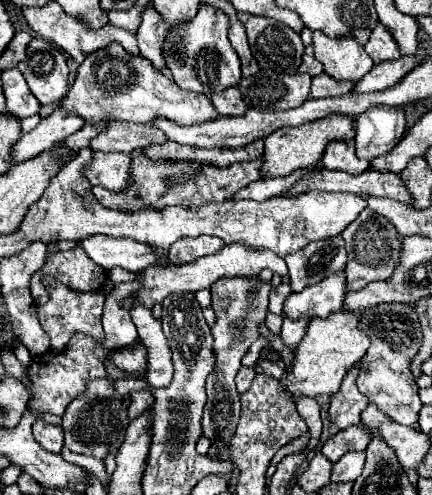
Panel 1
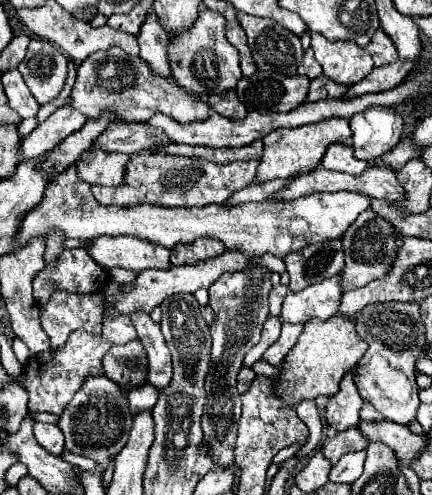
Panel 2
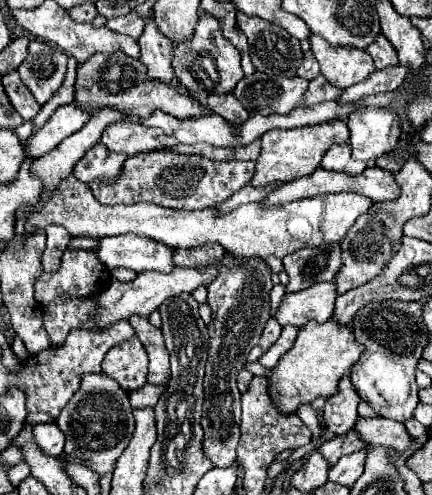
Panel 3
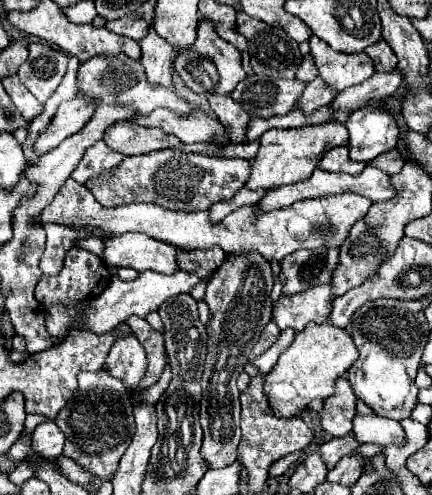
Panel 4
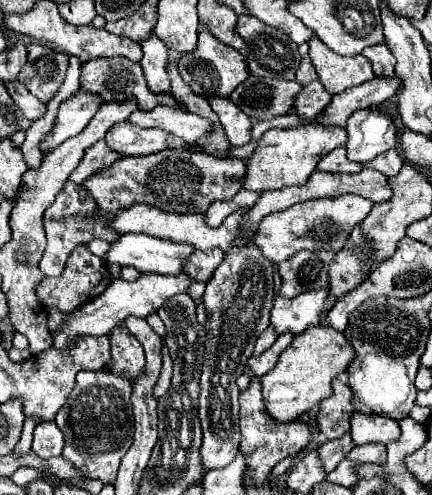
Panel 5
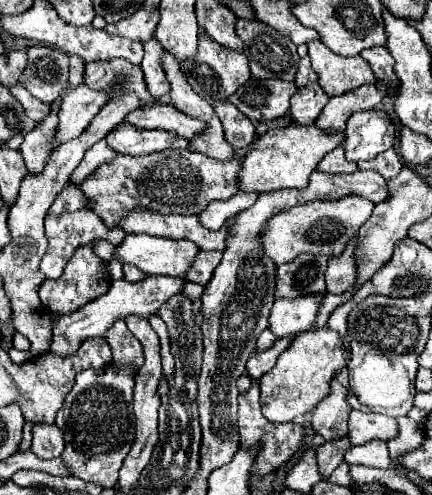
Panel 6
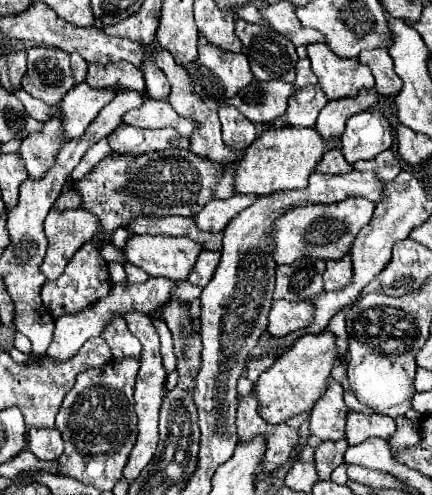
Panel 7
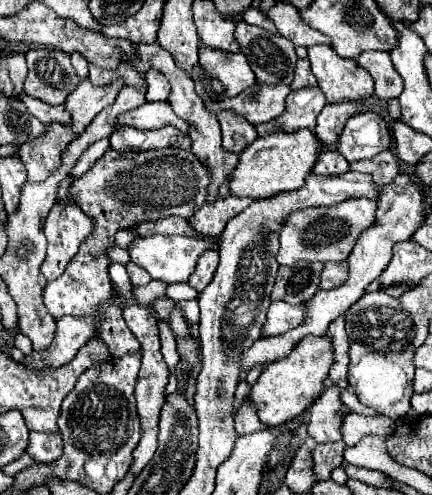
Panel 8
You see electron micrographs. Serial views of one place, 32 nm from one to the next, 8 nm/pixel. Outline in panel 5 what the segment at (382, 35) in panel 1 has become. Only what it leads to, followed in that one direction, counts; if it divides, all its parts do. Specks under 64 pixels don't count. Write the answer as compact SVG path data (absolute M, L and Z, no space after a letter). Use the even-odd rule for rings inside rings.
M386 44L372 46L372 48L364 48L362 54L370 60L370 64L372 64L376 76L386 76L386 78L392 78L392 76L394 76L392 72L394 72L396 58L392 56L392 52L388 50Z

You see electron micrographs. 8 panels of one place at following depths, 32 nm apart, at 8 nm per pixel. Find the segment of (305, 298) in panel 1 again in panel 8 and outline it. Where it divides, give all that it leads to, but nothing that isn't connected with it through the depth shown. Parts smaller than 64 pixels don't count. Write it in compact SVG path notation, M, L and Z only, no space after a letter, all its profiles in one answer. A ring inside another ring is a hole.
M272 302L266 314L266 324L262 326L260 336L276 336L288 332L292 326L300 324L304 320L304 304L300 308L284 304L284 302Z

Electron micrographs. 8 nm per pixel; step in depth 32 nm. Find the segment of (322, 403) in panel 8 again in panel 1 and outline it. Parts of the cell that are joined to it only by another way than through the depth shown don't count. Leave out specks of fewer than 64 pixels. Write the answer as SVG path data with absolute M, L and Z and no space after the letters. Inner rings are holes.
M354 366L342 380L340 390L330 398L328 418L340 430L346 430L348 426L360 424L360 412L366 408L366 404L368 400L364 400L364 396L360 396L360 390L356 388L356 366Z

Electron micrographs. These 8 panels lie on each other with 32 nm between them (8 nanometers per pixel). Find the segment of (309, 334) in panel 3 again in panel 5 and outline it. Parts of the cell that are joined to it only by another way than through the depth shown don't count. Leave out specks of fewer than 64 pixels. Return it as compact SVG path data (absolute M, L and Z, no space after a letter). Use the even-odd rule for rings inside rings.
M326 324L324 326L312 326L312 328L306 328L302 334L296 334L292 344L280 354L278 358L278 364L260 378L262 382L262 398L264 398L264 404L266 404L266 414L272 418L272 420L278 420L278 422L292 422L296 418L300 418L302 414L308 414L312 412L312 404L328 398L332 394L332 380L348 368L348 364L354 360L354 350L352 346L348 344L346 336L342 332L336 332L334 328L328 328Z

